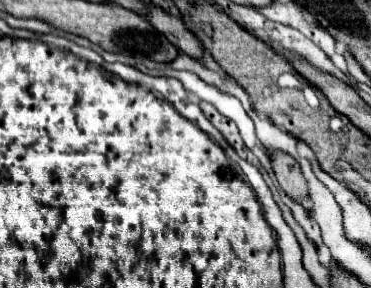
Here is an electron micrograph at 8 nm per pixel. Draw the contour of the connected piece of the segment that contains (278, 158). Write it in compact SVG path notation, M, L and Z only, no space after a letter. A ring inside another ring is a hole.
M277 152L271 156L271 164L273 164L273 170L275 170L275 176L279 180L279 186L283 188L283 192L295 200L295 202L303 202L307 198L307 182L303 180L303 174L299 170L299 164L283 154L283 152Z

